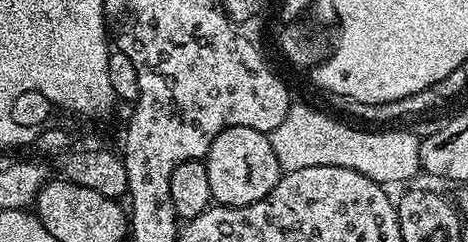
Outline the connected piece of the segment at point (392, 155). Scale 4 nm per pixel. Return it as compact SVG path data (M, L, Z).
M299 101L292 102L285 113L285 121L270 132L269 138L273 153L279 162L280 172L297 169L313 169L317 165L337 165L353 169L374 183L390 185L403 183L415 174L420 174L419 145L420 136L410 135L407 131L389 131L393 129L365 129L358 131L339 119L330 119L323 111L315 107L306 107Z

